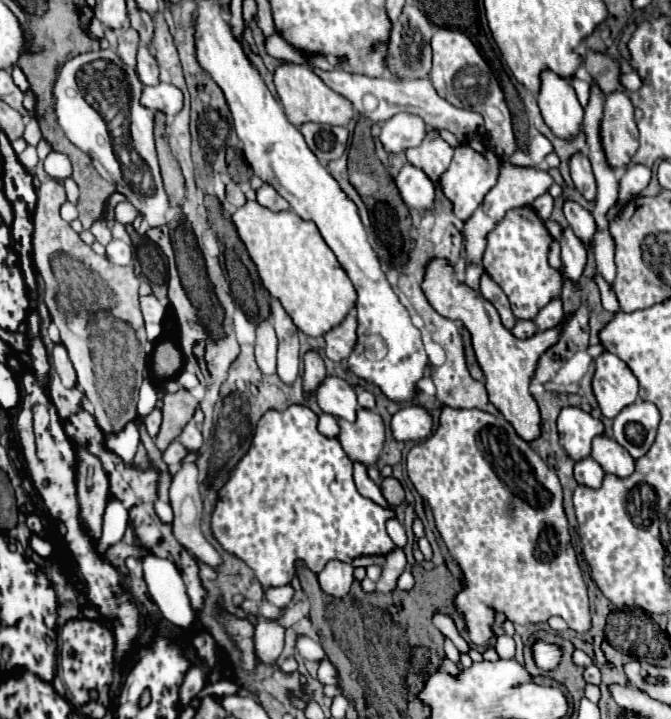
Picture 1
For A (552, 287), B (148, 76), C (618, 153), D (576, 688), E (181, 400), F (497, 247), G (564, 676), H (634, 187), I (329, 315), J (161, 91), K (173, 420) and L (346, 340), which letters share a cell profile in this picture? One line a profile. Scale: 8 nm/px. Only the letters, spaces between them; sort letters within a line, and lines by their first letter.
A F
B
C
D G
E K
H
I
J
L

